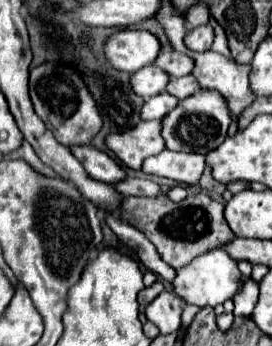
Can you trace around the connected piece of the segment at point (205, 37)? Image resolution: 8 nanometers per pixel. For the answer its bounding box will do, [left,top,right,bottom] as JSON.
[183,24,213,52]

